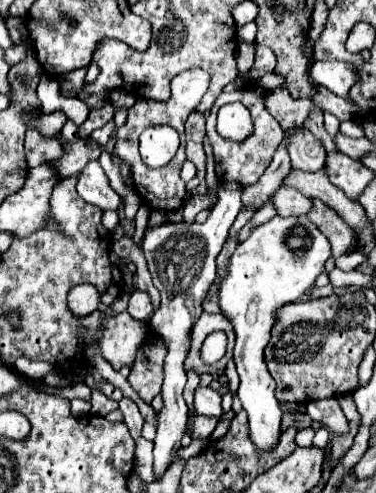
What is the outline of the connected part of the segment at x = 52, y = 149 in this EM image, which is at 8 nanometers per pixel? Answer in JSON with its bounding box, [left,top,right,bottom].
[25,127,63,167]

